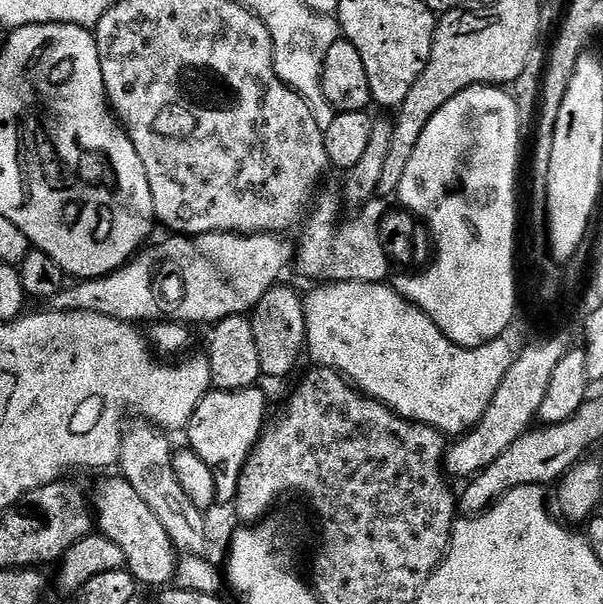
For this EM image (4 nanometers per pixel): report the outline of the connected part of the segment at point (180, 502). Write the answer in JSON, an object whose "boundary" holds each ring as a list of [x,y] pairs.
{"boundary":[[[130,421],[121,436],[120,477],[126,478],[131,488],[135,488],[135,493],[147,503],[147,508],[155,512],[159,524],[167,528],[167,536],[171,536],[173,545],[182,555],[204,555],[207,514],[191,504],[187,492],[183,492],[179,485],[173,464],[175,446],[169,443],[170,435],[155,425],[136,421]]]}

